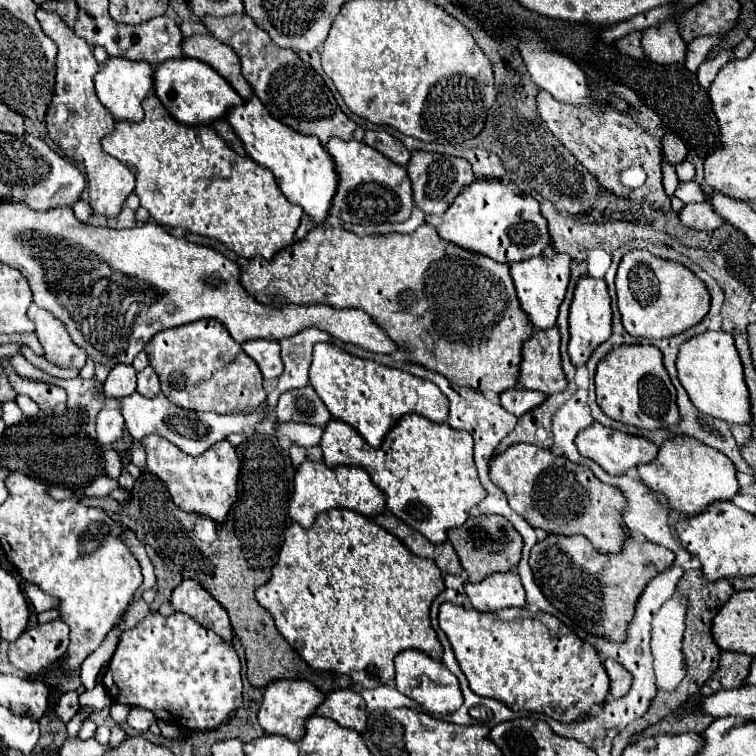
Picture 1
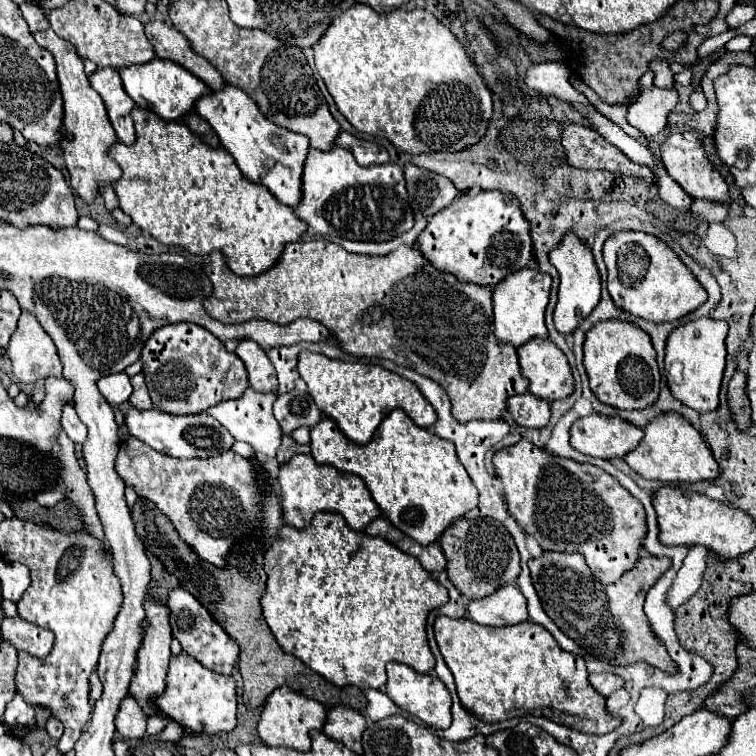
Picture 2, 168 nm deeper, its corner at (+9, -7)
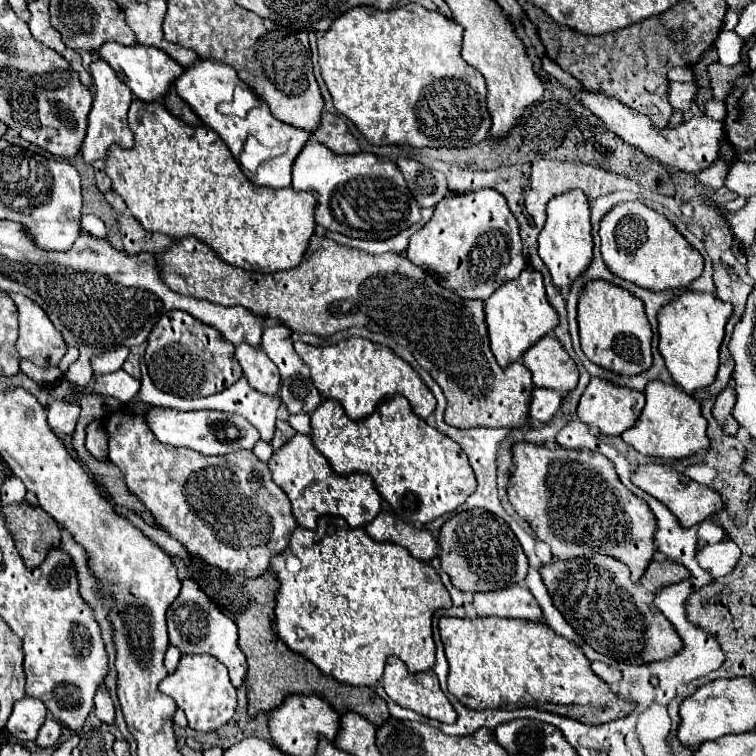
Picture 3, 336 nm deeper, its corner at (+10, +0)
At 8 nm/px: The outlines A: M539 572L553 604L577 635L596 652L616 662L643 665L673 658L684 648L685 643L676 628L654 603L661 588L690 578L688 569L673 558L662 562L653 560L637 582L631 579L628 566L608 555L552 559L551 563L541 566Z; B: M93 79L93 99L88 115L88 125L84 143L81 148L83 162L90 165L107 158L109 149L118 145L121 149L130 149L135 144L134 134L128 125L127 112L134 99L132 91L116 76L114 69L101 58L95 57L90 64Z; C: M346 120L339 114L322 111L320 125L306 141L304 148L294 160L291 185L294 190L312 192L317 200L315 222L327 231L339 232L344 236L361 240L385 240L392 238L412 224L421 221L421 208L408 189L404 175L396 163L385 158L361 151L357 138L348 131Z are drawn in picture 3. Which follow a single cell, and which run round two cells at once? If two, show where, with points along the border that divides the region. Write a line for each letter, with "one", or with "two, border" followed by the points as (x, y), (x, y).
A: one
B: one
C: two, border (312, 135), (317, 141), (323, 143), (336, 153), (345, 154), (361, 151)

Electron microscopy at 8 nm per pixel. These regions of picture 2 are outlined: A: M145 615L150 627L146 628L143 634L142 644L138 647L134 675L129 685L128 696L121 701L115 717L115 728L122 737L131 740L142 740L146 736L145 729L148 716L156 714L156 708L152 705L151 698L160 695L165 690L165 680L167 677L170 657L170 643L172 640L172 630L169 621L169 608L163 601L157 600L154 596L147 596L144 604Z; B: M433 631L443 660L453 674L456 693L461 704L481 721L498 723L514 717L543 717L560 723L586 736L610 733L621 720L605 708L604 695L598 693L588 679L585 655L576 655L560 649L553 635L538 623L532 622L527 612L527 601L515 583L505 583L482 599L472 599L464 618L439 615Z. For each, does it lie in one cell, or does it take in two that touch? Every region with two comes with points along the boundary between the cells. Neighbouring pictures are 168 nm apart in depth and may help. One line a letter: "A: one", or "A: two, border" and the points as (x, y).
A: two, border (129, 695), (136, 700), (147, 716)
B: two, border (465, 617), (481, 624), (489, 624), (495, 627), (517, 624), (526, 619), (529, 620)

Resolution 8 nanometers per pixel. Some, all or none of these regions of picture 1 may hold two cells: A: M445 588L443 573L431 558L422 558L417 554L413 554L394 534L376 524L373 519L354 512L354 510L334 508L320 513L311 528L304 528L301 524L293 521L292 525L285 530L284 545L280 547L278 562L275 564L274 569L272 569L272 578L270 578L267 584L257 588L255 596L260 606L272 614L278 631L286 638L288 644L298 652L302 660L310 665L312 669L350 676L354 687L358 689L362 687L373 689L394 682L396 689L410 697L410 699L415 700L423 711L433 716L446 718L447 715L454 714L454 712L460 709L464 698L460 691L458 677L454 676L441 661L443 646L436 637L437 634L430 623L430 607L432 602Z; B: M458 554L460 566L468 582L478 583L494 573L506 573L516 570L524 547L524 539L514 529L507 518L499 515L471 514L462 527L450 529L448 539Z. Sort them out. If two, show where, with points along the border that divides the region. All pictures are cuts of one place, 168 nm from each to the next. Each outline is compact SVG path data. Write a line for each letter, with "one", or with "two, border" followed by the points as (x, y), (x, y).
A: two, border (440, 660), (434, 659), (418, 649), (404, 649), (392, 661), (394, 665), (394, 681)
B: one

